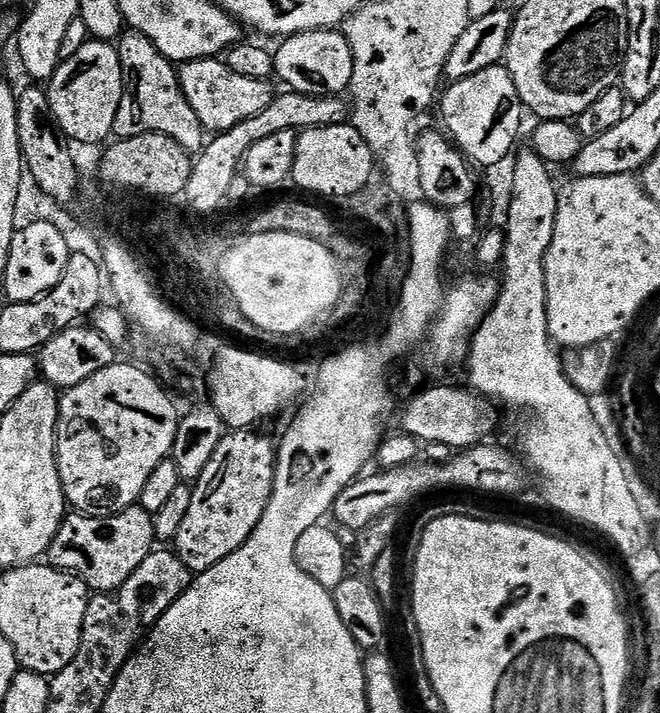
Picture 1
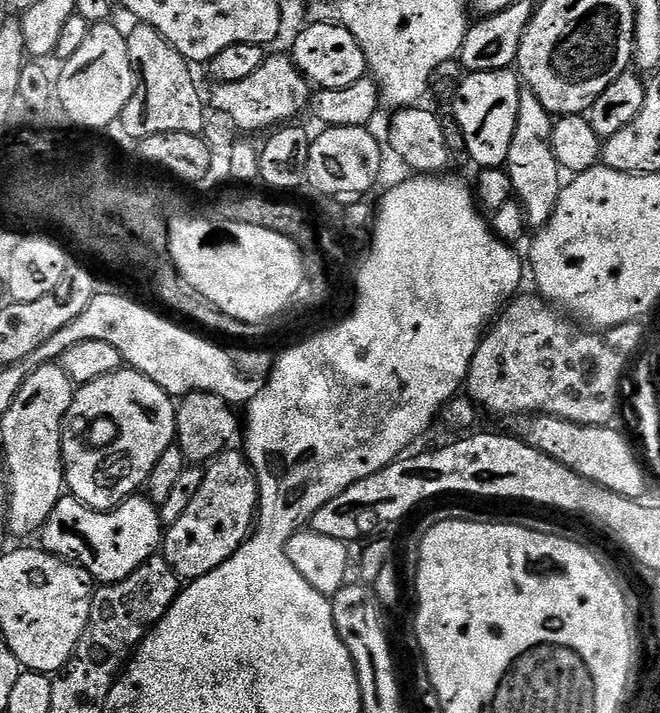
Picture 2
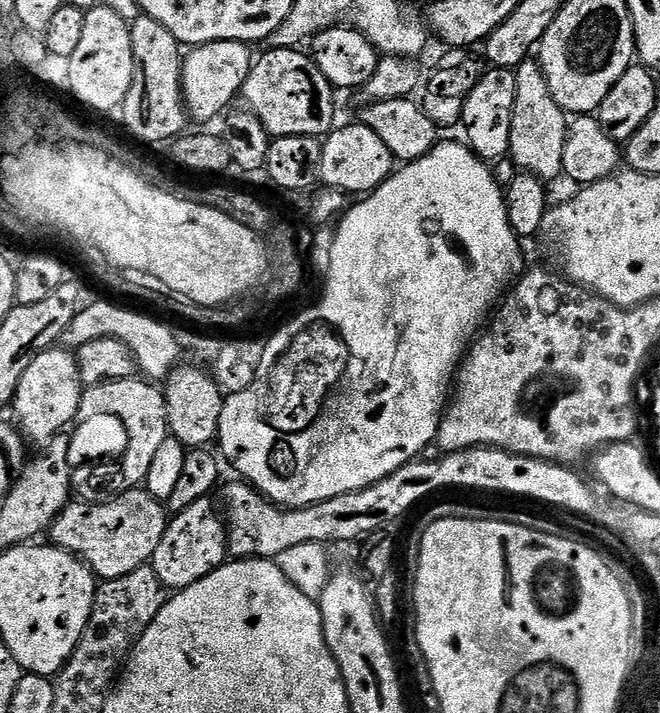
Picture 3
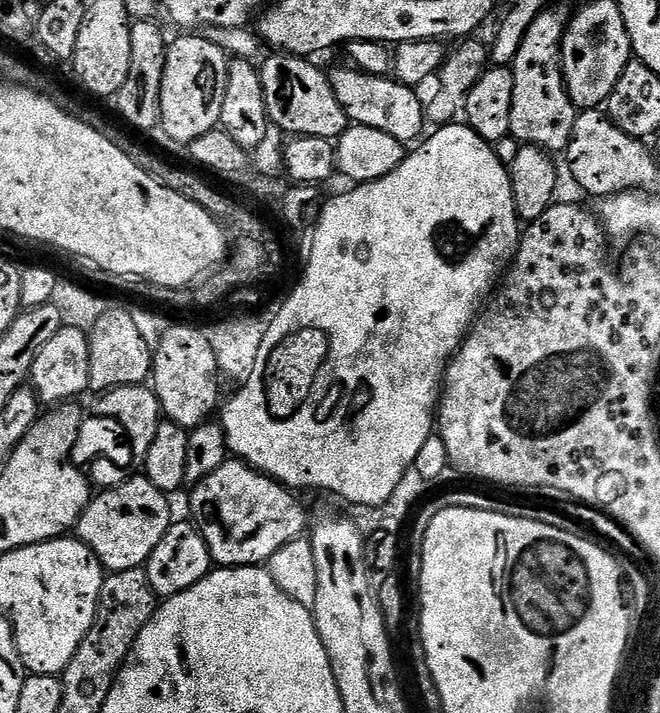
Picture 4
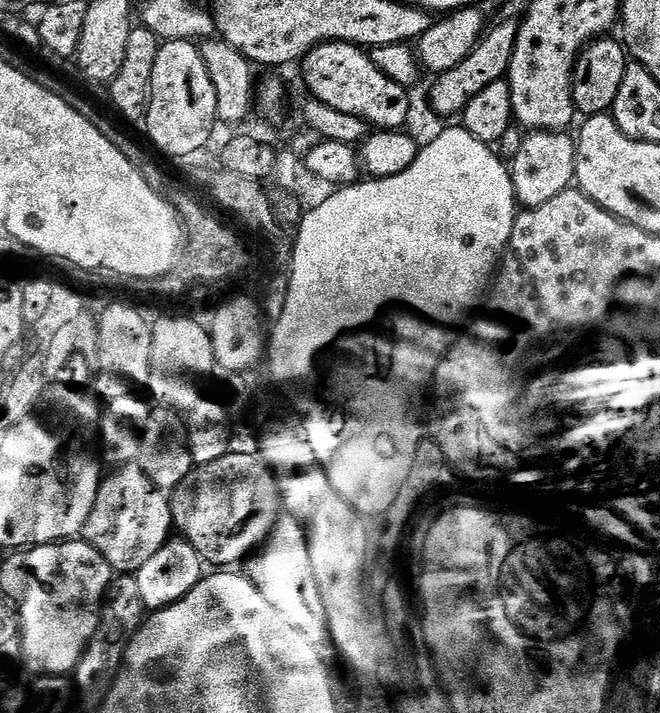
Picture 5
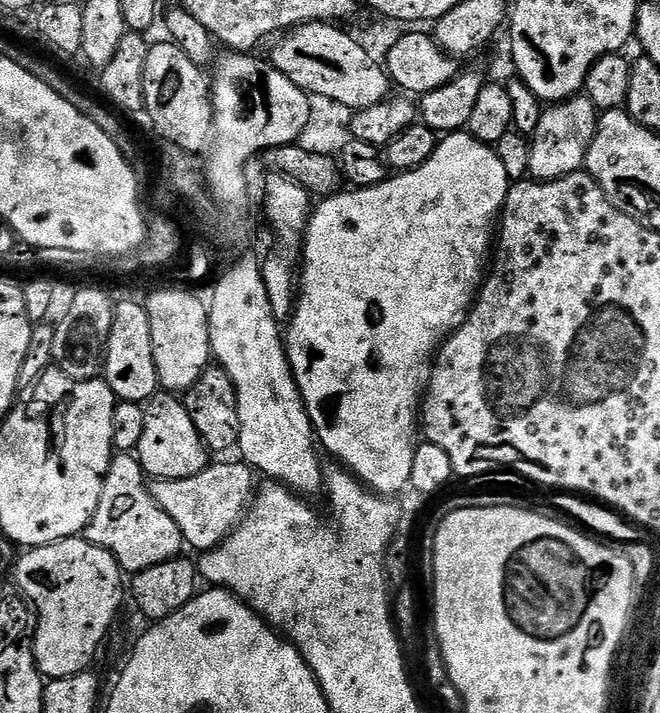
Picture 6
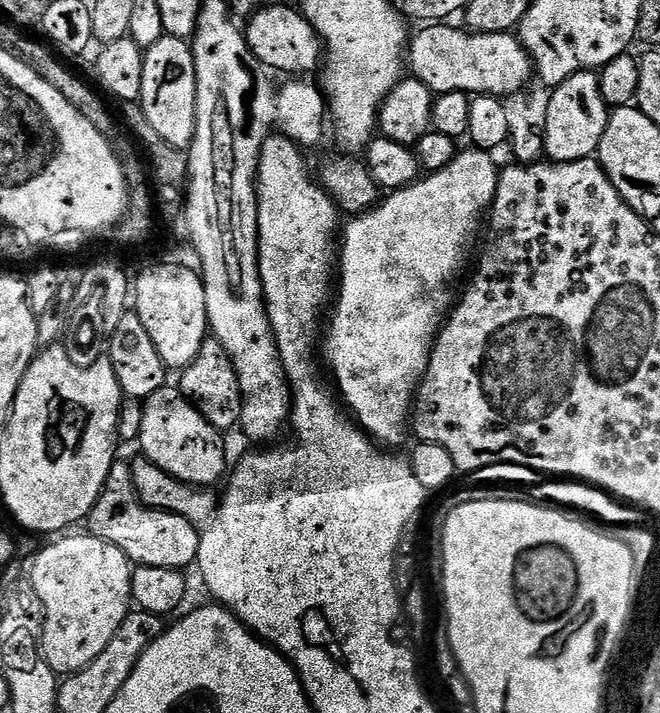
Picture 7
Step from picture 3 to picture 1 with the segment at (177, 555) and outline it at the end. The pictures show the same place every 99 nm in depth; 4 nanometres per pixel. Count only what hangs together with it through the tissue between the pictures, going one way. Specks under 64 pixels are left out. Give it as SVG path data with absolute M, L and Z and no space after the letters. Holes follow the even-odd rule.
M256 430L229 431L222 438L218 450L214 450L214 458L210 458L206 470L202 470L202 474L194 482L190 511L174 541L176 555L182 558L182 562L192 573L210 570L218 562L222 562L222 558L234 554L234 550L238 550L250 538L272 497L277 451L274 440L268 436L259 436Z

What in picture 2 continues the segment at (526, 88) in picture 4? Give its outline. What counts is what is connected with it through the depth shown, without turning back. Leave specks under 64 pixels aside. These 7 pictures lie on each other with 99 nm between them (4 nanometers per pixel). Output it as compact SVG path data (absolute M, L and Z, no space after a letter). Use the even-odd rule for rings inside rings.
M521 91L518 102L518 126L514 126L514 142L510 142L510 154L506 171L512 183L515 199L524 208L524 218L533 229L539 230L554 214L554 206L560 197L562 187L562 169L554 158L552 149L552 125L554 117L551 112L538 102L532 92Z

